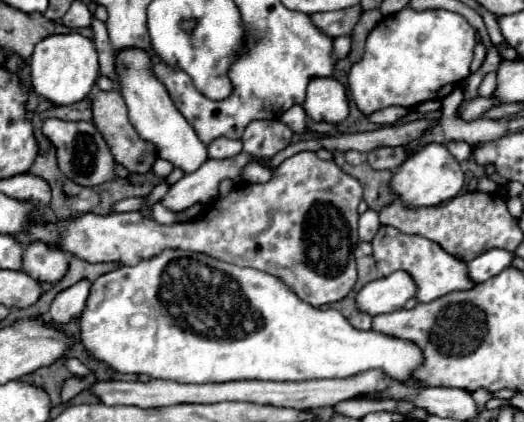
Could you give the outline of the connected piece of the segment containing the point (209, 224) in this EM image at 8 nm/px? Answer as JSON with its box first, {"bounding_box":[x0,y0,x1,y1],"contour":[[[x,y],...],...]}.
{"bounding_box":[19,151,363,307],"contour":[[[313,151],[297,153],[283,161],[271,181],[261,185],[237,185],[227,197],[215,199],[207,213],[197,221],[173,223],[173,225],[159,225],[153,219],[145,219],[141,213],[109,213],[109,215],[95,215],[85,213],[79,217],[61,219],[55,223],[37,223],[29,221],[25,229],[19,233],[27,237],[27,243],[45,243],[65,253],[71,253],[87,263],[101,263],[101,261],[117,261],[123,265],[135,265],[139,259],[147,259],[159,255],[163,249],[185,249],[205,253],[219,261],[227,261],[239,267],[251,267],[263,273],[271,273],[279,277],[301,301],[307,301],[313,307],[329,305],[341,301],[357,281],[355,257],[353,251],[359,245],[357,239],[357,205],[363,199],[361,183],[343,173],[335,161],[319,159]]]}

